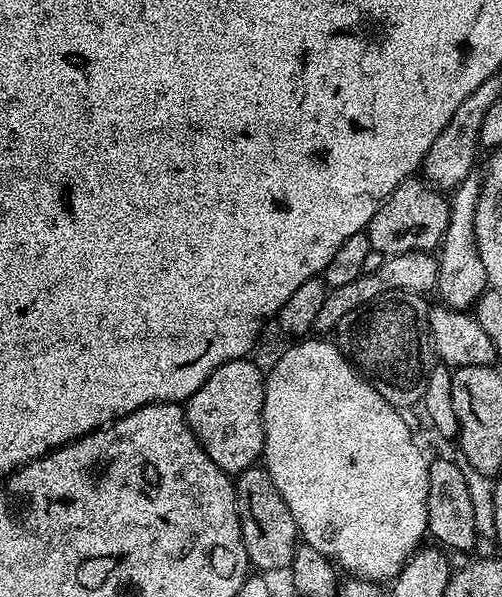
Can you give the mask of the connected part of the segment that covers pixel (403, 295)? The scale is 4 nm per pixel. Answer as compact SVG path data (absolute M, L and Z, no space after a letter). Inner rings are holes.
M385 291L369 303L353 307L333 331L334 340L356 373L400 411L422 402L427 376L437 361L431 348L429 305L423 301L418 293Z

